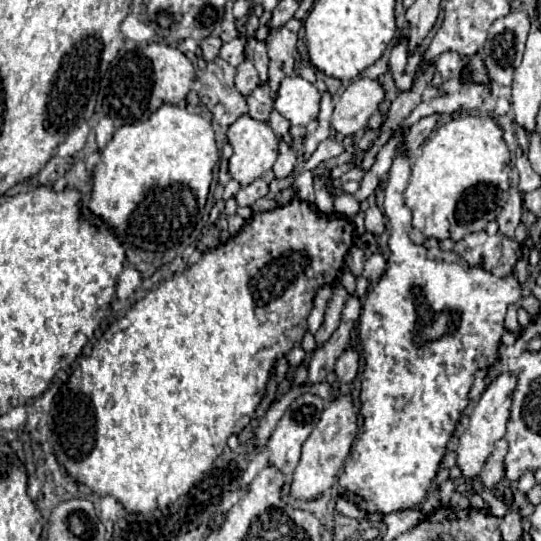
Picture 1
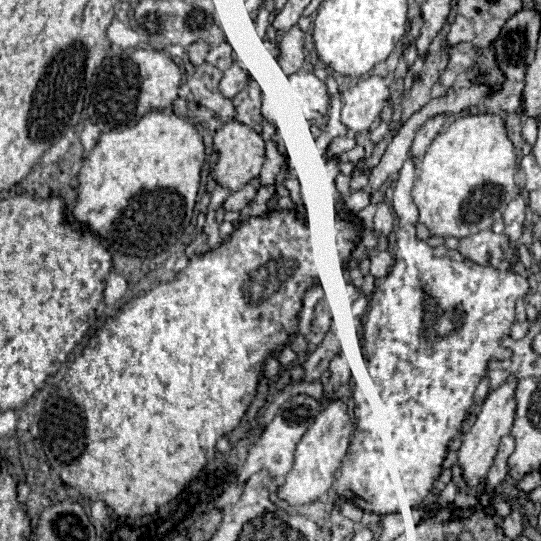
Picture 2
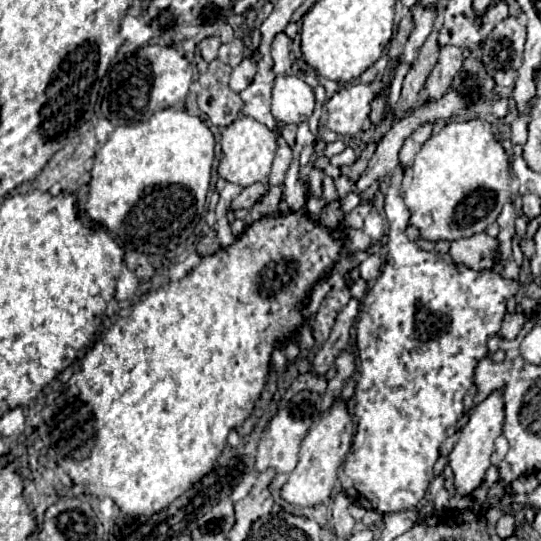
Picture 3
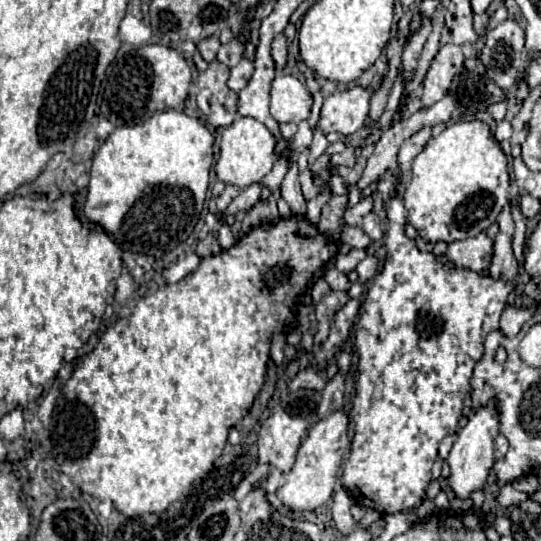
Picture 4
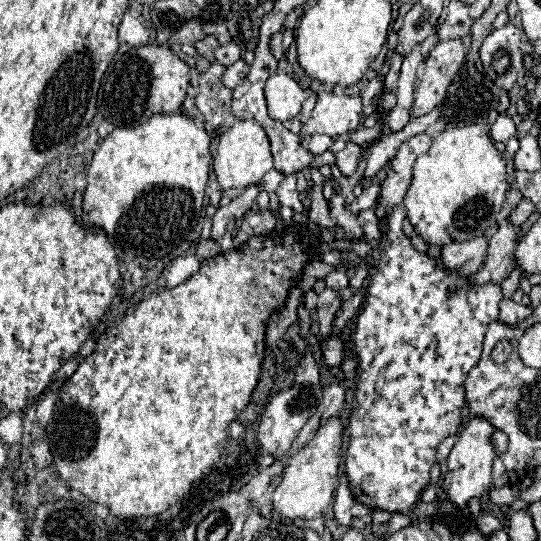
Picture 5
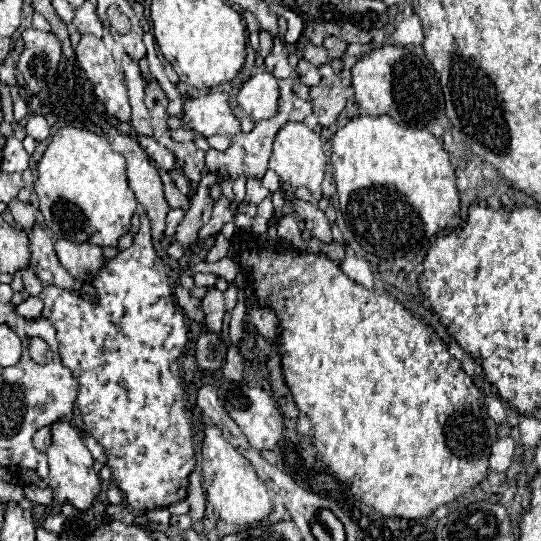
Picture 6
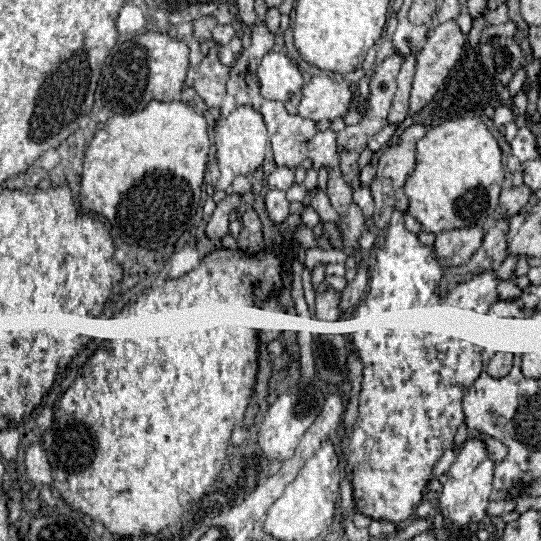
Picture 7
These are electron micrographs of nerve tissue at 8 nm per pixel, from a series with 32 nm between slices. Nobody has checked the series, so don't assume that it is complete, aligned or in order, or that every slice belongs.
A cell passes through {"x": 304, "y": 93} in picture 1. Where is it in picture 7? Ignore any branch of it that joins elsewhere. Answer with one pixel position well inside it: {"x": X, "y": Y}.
{"x": 278, "y": 78}

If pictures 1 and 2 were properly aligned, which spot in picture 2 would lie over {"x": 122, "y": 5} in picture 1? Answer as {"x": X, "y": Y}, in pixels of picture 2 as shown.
{"x": 108, "y": 10}

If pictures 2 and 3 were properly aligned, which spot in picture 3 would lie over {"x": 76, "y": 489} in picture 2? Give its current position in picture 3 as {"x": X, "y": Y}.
{"x": 85, "y": 486}

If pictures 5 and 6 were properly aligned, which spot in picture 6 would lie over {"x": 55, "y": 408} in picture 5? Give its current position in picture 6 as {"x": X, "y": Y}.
{"x": 485, "y": 408}

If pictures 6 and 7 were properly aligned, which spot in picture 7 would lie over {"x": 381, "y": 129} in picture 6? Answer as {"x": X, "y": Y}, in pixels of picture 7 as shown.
{"x": 159, "y": 114}

